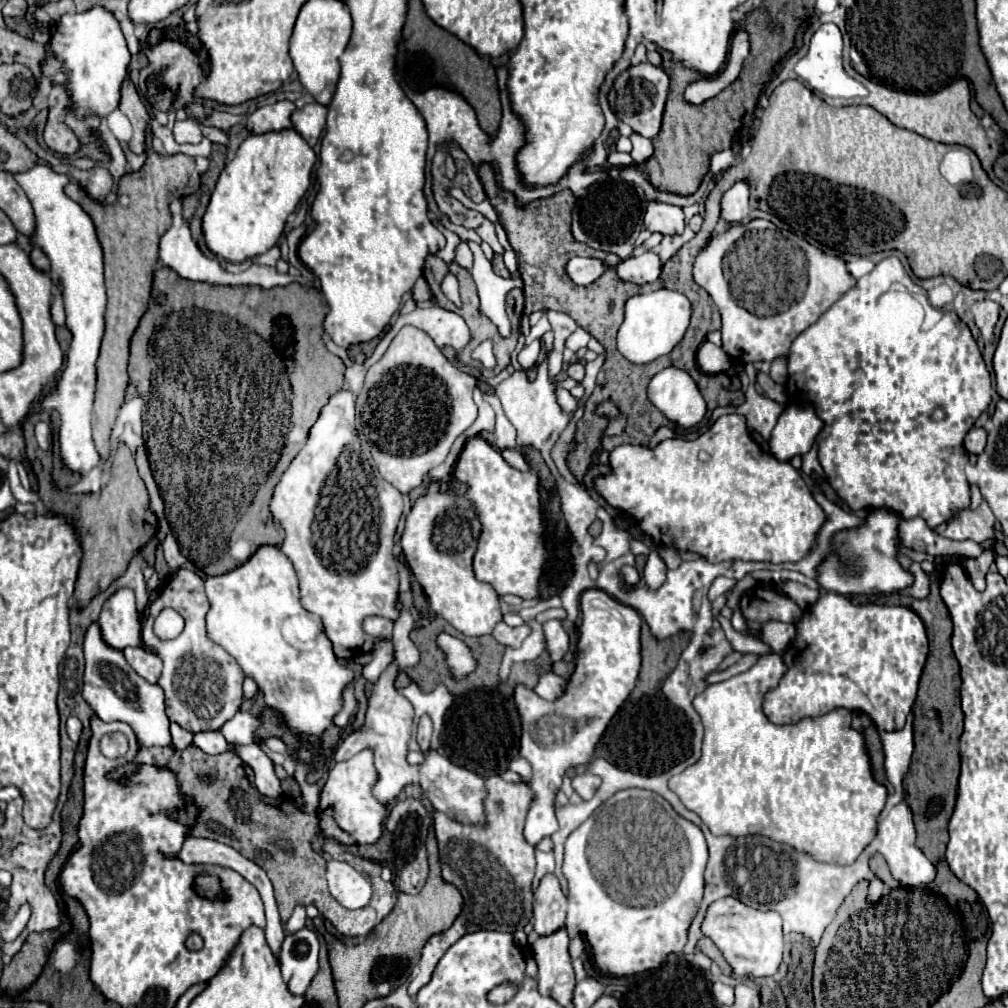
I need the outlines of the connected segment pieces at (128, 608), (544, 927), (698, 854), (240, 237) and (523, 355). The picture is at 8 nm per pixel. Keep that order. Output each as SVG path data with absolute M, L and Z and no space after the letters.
M128 588L118 590L112 594L102 612L100 612L100 632L102 640L114 648L114 650L124 650L128 646L142 646L142 626L134 602L134 592Z
M554 874L542 878L534 892L534 930L538 936L550 936L564 928L566 896Z
M628 788L628 790L620 790L614 796L610 796L604 804L600 804L594 814L582 824L578 826L566 840L566 854L564 854L564 866L562 872L568 880L568 916L566 916L566 930L570 934L570 938L574 938L576 934L582 934L594 954L594 960L598 964L598 968L610 976L632 976L632 974L640 974L644 970L650 968L658 968L668 954L678 954L682 952L686 940L688 940L688 928L698 912L698 906L702 902L704 896L704 870L708 864L708 846L704 840L702 830L692 824L690 820L682 818L680 814L674 812L674 808L658 794L650 792L650 790L638 790L638 788Z
M292 128L280 130L280 132L248 136L240 144L234 160L228 162L226 168L222 170L222 174L216 182L216 188L212 192L210 206L206 208L206 214L202 218L202 232L204 232L204 240L206 240L206 246L210 248L210 252L214 252L216 256L222 256L228 262L240 264L240 262L244 262L252 256L264 254L272 246L276 246L282 236L286 218L296 210L296 204L300 202L300 198L306 194L306 190L310 186L314 162L316 162L314 150Z
M534 340L532 344L528 344L520 354L518 354L518 362L522 364L524 370L528 370L530 366L536 364L538 356L540 356L540 350L542 350L542 342L540 340Z

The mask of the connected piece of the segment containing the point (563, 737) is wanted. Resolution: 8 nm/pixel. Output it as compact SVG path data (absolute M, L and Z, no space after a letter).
M586 590L580 598L580 610L582 624L577 642L576 666L562 696L548 702L526 686L516 686L514 692L514 700L522 716L520 756L532 764L530 786L536 790L536 798L524 826L524 838L532 846L558 830L554 798L562 786L564 772L590 762L596 742L604 734L612 716L634 690L640 672L638 612L612 600L602 590Z

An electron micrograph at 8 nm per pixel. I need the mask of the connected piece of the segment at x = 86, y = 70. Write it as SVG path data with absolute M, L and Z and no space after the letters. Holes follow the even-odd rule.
M92 8L78 14L62 14L56 22L56 32L48 42L48 58L42 72L52 84L64 84L70 92L70 108L76 118L98 116L106 118L120 104L120 86L128 74L130 52L118 20L106 8ZM54 56L60 68L54 68Z

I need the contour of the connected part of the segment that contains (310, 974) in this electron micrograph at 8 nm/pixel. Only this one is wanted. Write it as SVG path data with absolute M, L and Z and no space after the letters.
M302 928L294 936L286 936L280 950L280 968L288 990L304 996L319 969L320 943L315 931Z

